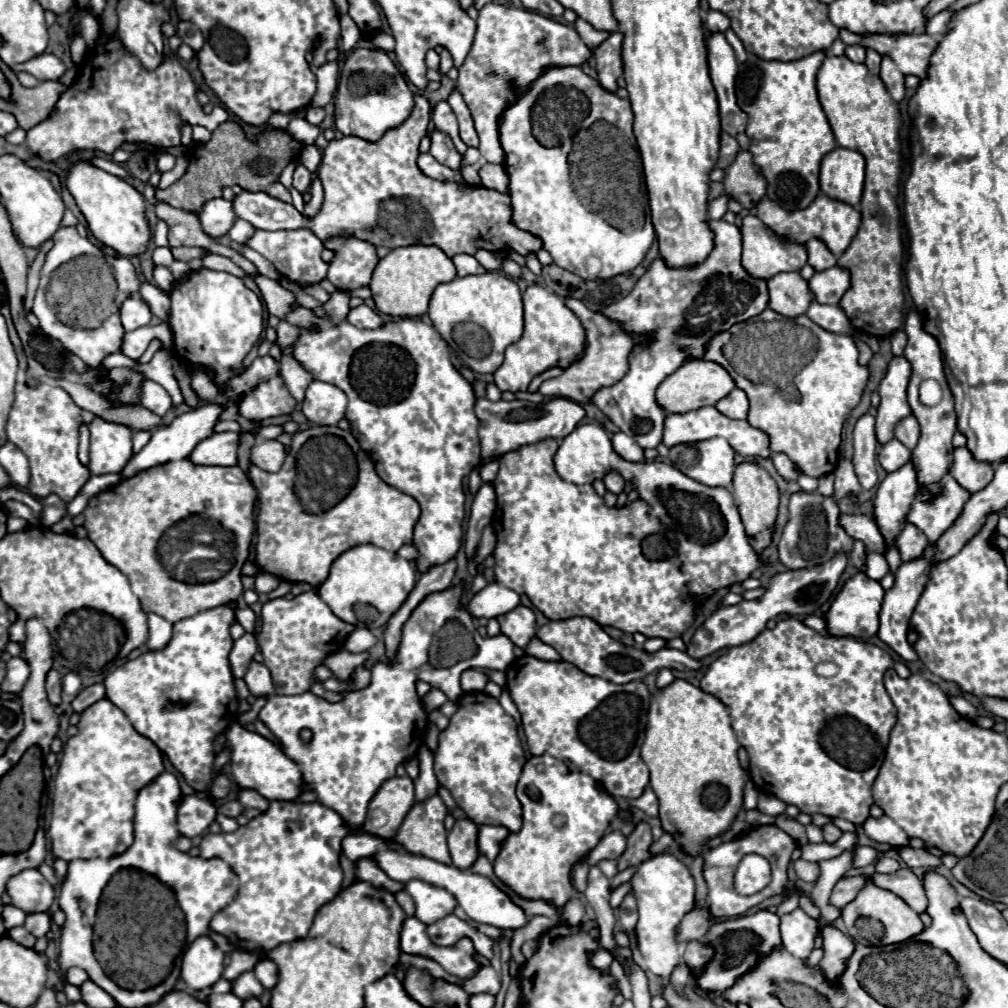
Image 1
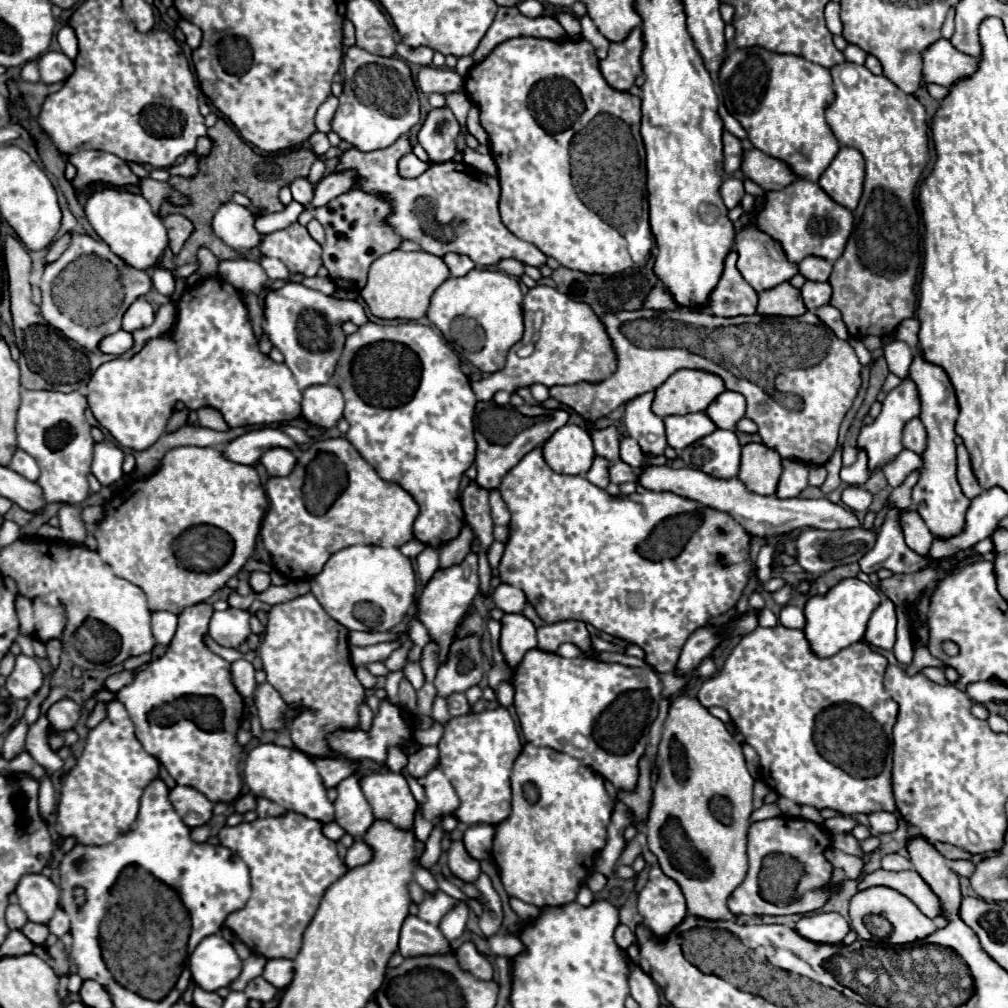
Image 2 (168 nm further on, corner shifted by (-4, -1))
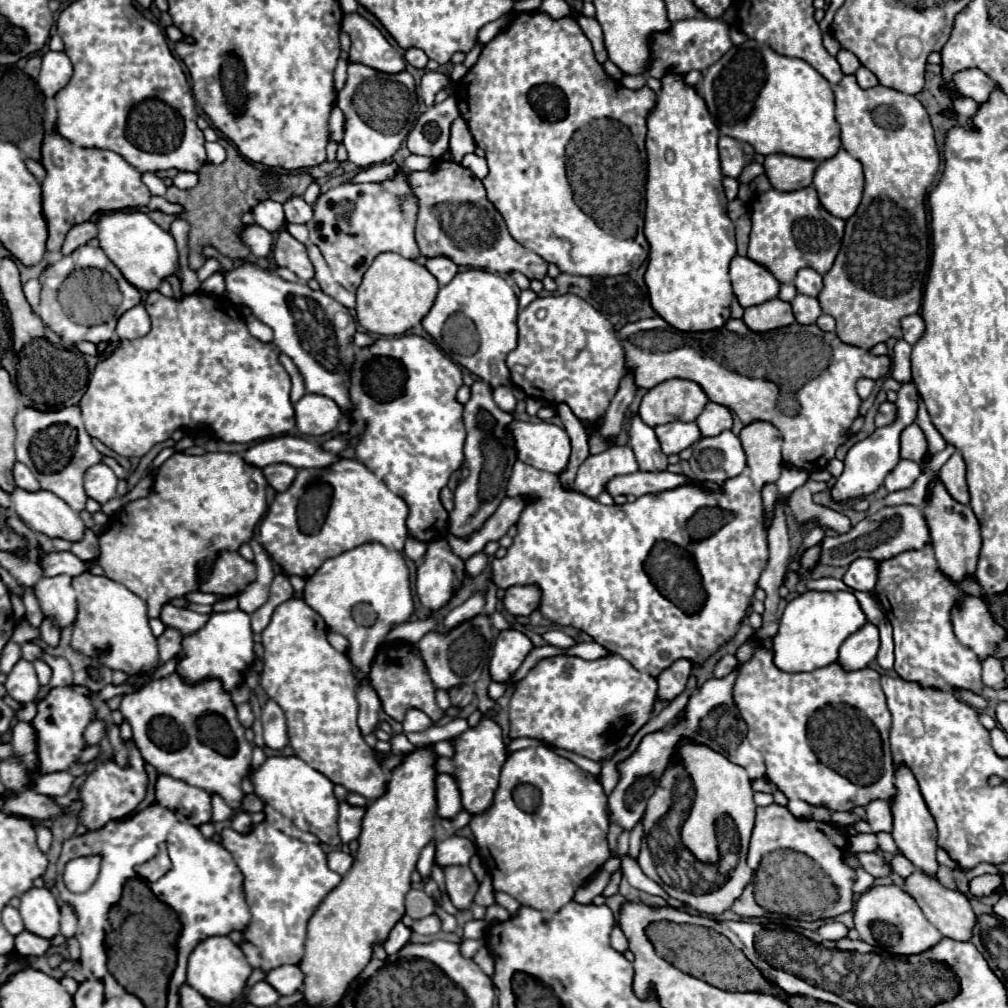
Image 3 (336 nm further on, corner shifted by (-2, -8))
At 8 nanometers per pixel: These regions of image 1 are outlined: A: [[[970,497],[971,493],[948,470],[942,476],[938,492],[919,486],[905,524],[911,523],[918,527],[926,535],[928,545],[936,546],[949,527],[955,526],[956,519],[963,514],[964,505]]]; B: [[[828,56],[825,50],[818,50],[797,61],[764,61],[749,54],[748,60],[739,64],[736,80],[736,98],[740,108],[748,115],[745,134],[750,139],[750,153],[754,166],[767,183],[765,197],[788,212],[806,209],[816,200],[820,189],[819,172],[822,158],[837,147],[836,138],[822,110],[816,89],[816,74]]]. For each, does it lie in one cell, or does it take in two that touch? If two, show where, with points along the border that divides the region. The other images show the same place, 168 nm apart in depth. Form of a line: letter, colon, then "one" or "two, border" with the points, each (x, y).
A: one
B: one

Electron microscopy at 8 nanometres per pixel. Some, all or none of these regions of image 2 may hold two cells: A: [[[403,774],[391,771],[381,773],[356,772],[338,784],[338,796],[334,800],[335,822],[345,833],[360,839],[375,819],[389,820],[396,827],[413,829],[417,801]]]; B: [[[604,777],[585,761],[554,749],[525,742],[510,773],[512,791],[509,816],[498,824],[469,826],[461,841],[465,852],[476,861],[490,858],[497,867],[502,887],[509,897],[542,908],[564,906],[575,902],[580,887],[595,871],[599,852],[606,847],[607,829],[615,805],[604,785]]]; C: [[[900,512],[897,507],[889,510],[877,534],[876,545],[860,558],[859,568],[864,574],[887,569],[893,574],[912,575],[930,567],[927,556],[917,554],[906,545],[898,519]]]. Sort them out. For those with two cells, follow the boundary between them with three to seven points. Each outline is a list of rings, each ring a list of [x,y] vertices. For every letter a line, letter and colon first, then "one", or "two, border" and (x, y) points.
A: two, border (363, 773), (358, 781), (359, 787), (370, 804), (375, 818)
B: two, border (494, 825), (491, 841), (490, 857)
C: one

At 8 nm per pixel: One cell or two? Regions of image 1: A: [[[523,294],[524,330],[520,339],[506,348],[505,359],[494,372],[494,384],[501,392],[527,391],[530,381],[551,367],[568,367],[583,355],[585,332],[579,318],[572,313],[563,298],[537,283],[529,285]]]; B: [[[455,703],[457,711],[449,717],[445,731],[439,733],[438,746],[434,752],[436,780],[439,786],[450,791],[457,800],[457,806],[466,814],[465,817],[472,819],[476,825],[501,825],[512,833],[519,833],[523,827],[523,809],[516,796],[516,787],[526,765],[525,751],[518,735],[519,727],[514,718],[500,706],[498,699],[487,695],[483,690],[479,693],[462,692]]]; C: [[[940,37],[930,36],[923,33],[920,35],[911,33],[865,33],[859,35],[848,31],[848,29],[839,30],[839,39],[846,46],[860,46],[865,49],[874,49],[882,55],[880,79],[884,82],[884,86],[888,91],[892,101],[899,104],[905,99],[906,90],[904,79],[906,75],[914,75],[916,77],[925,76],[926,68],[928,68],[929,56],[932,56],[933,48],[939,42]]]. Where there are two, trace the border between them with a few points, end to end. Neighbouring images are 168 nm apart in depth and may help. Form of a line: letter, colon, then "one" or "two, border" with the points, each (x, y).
A: one
B: one
C: two, border (883, 56), (888, 56), (904, 75)

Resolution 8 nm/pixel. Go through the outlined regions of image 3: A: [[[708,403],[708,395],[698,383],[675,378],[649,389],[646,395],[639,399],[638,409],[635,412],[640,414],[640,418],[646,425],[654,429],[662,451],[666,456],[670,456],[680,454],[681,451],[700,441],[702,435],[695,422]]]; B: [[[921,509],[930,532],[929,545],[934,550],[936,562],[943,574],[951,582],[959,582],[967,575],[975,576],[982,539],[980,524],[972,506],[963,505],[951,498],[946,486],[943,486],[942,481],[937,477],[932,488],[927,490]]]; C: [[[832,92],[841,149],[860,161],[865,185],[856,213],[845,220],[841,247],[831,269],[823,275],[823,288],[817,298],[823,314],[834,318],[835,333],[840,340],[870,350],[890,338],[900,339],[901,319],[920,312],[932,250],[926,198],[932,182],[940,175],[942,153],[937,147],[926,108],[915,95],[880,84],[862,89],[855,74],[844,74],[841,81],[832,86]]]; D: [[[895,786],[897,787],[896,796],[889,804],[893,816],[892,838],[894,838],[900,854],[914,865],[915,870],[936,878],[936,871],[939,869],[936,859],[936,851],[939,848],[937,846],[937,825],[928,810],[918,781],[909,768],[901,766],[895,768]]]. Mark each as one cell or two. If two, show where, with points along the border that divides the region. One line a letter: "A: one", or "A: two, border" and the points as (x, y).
A: two, border (694, 422), (671, 420), (652, 427)
B: one
C: one
D: one

